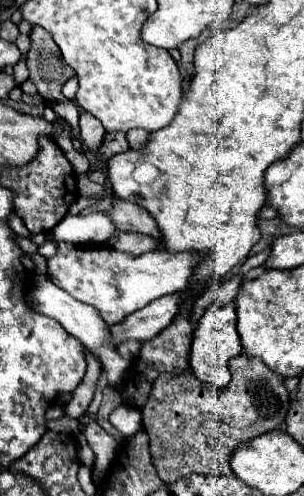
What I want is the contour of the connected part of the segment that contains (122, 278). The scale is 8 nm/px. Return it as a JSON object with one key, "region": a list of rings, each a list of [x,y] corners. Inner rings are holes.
{"region":[[[57,243],[57,253],[47,259],[47,275],[77,301],[95,307],[107,325],[115,325],[163,295],[185,291],[197,261],[197,253],[171,255],[157,249],[145,255],[125,255],[113,247],[73,247],[71,243]]]}

